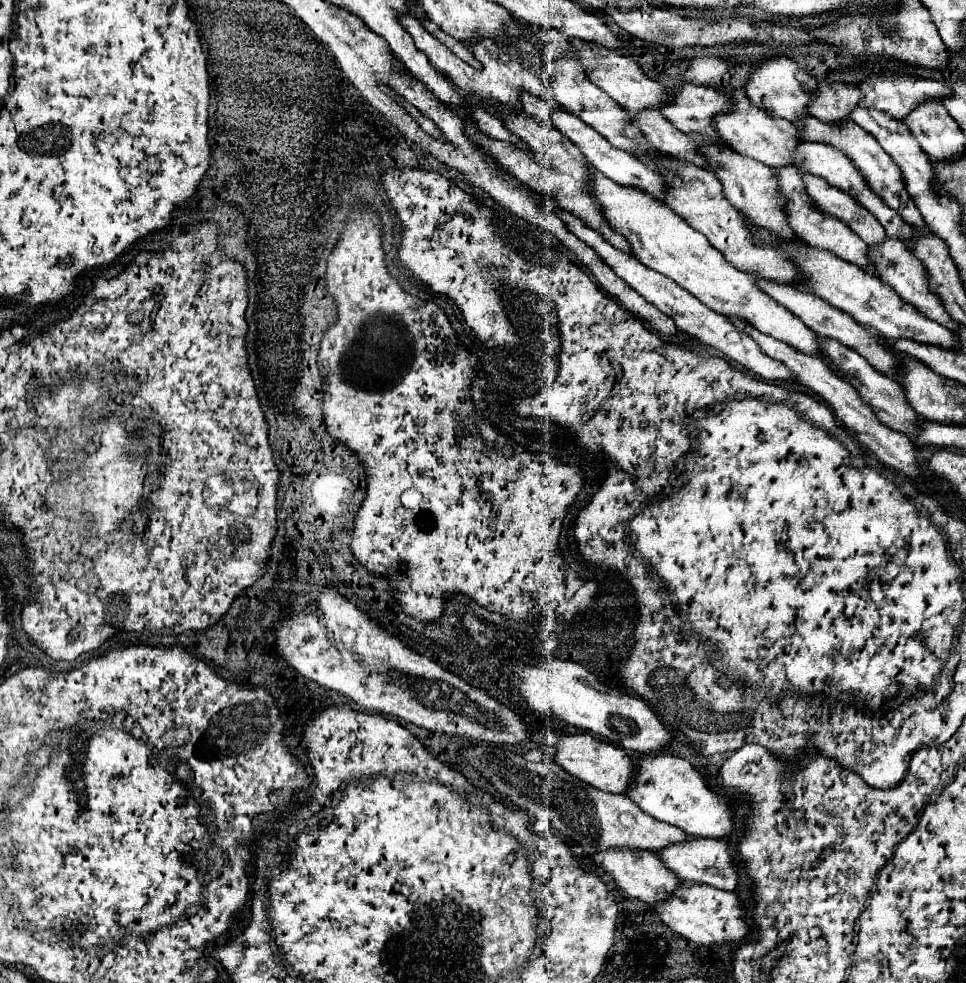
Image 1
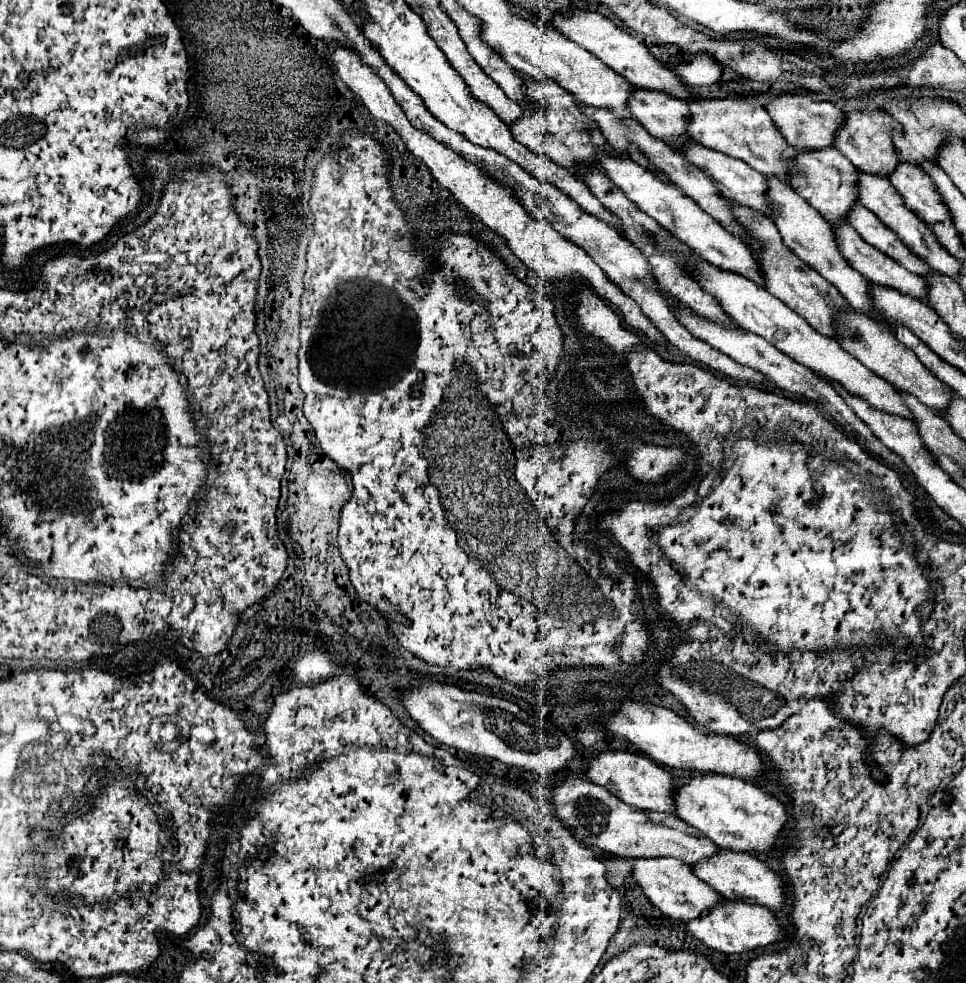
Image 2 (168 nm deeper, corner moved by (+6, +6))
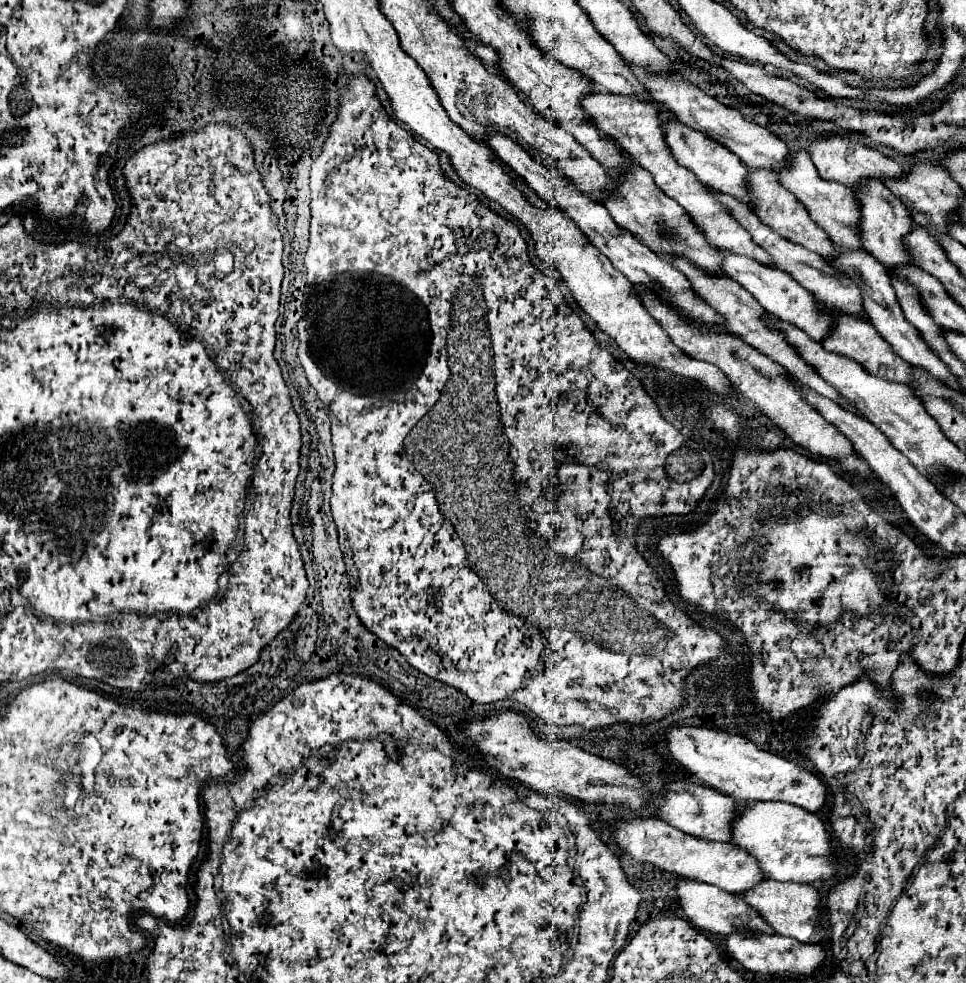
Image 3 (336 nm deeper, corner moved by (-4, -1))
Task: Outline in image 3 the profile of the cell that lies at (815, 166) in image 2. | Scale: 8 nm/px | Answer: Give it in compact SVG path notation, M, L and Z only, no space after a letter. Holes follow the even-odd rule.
M870 182L870 186L862 186L862 190L854 192L862 204L862 222L860 222L862 244L888 270L898 268L898 266L912 266L914 264L912 256L904 244L904 236L910 234L912 226L914 226L914 220L912 220L908 208L884 184ZM862 190L866 190L866 194L862 194Z

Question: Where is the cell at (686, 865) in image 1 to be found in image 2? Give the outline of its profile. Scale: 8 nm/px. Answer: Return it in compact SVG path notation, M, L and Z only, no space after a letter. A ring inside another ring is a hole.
M718 849L708 859L700 859L698 863L690 865L694 875L716 889L722 897L728 899L742 899L746 903L758 903L768 909L780 909L784 905L784 881L762 861L744 851L732 849Z

